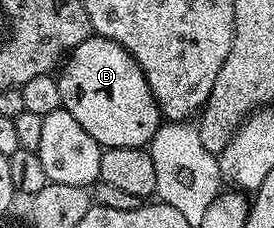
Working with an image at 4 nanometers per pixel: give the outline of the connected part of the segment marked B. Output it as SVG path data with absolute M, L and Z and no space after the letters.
M90 35L83 43L74 47L73 52L65 58L57 77L61 108L65 109L88 131L102 147L135 147L140 149L148 146L153 140L155 131L163 123L161 109L153 98L151 87L139 63L133 61L132 55L119 43L106 37Z

